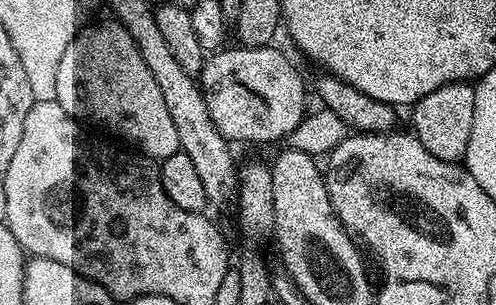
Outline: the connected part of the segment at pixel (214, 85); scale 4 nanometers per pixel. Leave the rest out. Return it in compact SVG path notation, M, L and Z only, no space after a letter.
M239 44L233 50L221 48L209 53L204 59L204 67L200 69L198 83L204 93L206 108L210 112L210 120L214 120L214 128L222 132L229 143L236 142L276 142L287 139L289 134L298 128L298 124L306 117L304 110L304 78L296 71L296 66L275 45L262 48L250 48Z

